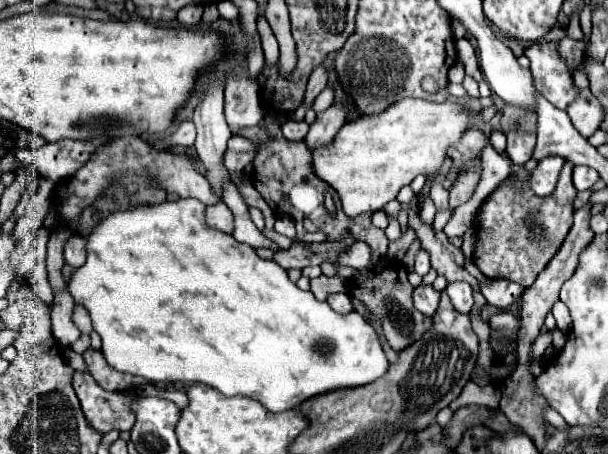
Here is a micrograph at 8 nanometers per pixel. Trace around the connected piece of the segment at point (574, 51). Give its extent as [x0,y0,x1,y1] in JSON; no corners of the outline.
[558,37,584,70]

